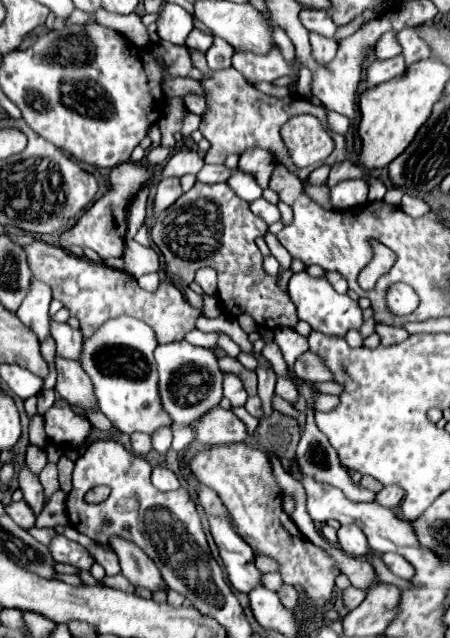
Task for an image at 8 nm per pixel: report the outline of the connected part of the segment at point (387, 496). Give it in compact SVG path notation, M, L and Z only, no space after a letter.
M386 485L380 493L378 493L378 503L384 505L384 507L398 507L400 501L404 499L404 489L400 489L400 485Z

